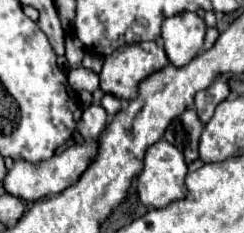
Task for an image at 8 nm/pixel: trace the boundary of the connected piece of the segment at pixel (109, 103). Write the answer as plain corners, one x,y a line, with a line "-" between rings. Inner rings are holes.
104,95
104,99
102,99
102,107
106,109
106,113
110,115
110,117
114,117
118,111
120,111
120,99
118,97
114,97
114,95

